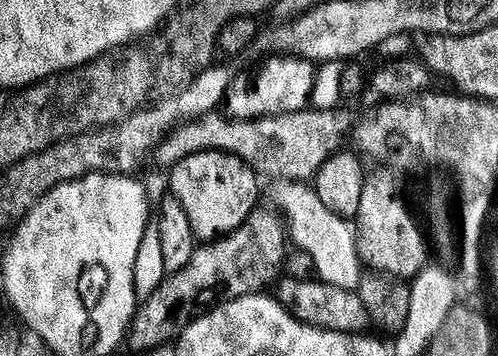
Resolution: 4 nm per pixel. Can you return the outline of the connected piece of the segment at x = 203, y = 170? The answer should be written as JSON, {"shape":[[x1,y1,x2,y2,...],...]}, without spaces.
{"shape":[[221,151,194,153,176,167,171,168,171,194,186,209,190,217,190,229,194,229,197,240,211,241,234,233,253,211,257,210,256,198,260,195,261,180,248,164,238,157]]}

